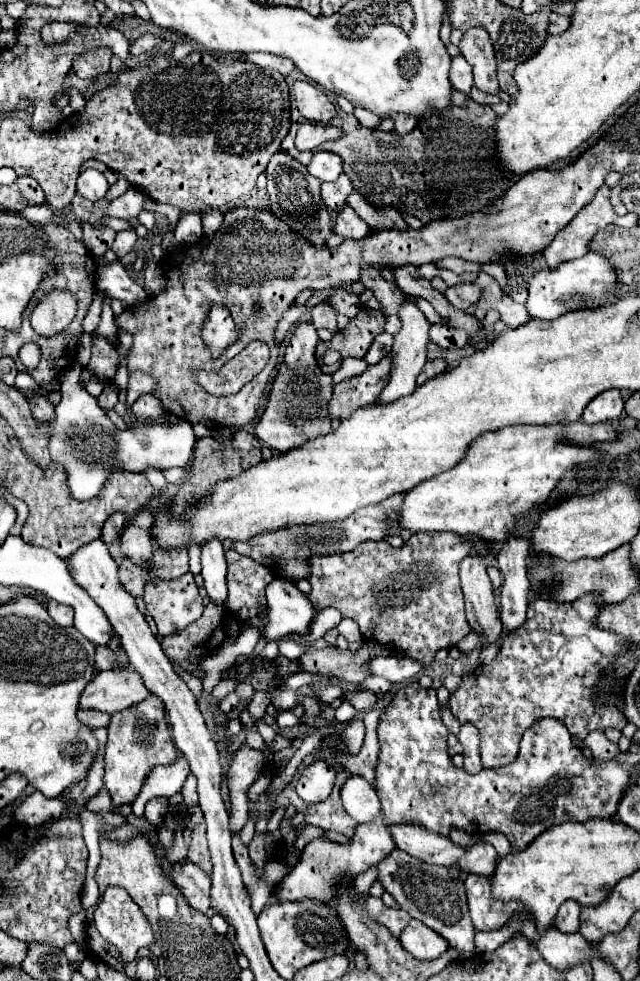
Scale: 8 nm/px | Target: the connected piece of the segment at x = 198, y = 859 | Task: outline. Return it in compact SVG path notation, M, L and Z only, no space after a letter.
M203 823L193 829L193 841L191 841L191 849L189 849L187 859L197 863L205 873L211 873L211 857L209 857L209 849L207 849L205 825Z

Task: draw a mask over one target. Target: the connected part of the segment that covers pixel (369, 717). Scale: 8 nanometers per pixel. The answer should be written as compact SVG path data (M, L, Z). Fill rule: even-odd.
M371 709L365 713L363 719L366 728L365 743L359 755L349 755L349 753L339 755L339 761L347 767L347 771L353 771L353 775L361 775L373 787L377 783L375 767L377 767L377 755L379 755L379 739L377 739L379 715L381 715L379 709Z

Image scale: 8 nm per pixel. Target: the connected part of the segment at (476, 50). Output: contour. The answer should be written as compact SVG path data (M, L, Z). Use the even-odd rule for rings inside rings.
M483 27L469 29L457 47L461 55L467 59L467 63L473 67L475 85L485 93L497 95L499 83L495 73L495 53L487 31Z

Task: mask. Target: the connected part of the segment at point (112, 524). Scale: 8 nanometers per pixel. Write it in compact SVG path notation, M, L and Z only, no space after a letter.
M121 513L111 515L111 517L105 521L105 525L103 525L103 535L101 535L101 539L103 539L107 545L119 541L121 531L123 531L123 527L125 527L125 521L127 521L127 519L125 519L125 515L121 515Z

